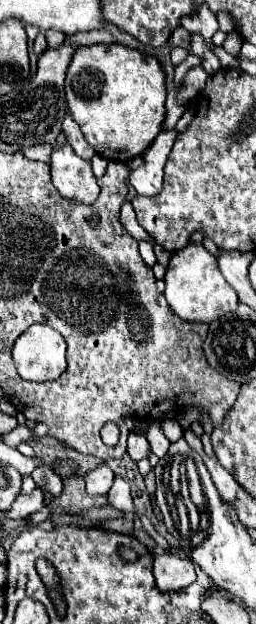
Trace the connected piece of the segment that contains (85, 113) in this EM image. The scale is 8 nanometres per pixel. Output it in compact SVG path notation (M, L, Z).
M120 43L78 47L66 75L66 103L84 139L104 159L122 157L124 163L142 155L166 119L166 75L158 59Z

